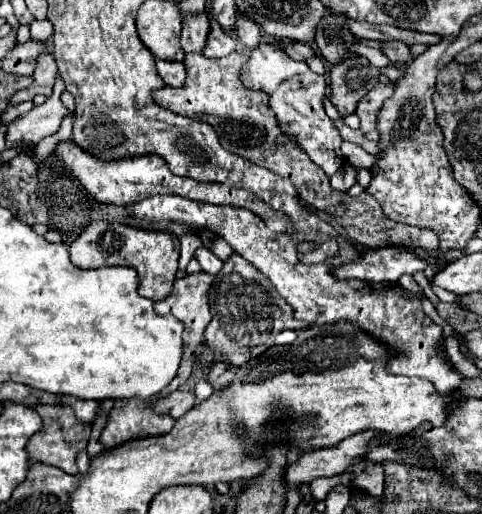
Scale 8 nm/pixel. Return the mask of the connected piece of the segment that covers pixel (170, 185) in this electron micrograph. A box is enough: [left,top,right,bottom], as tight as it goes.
[55,140,291,232]

